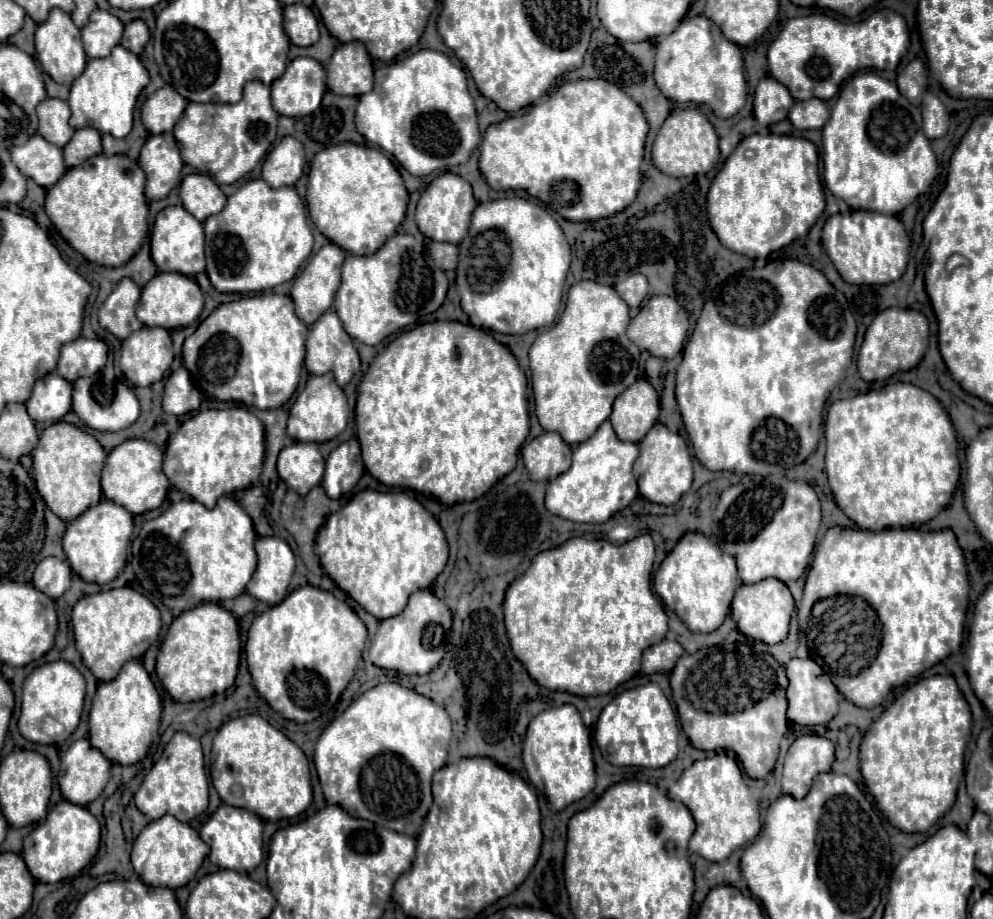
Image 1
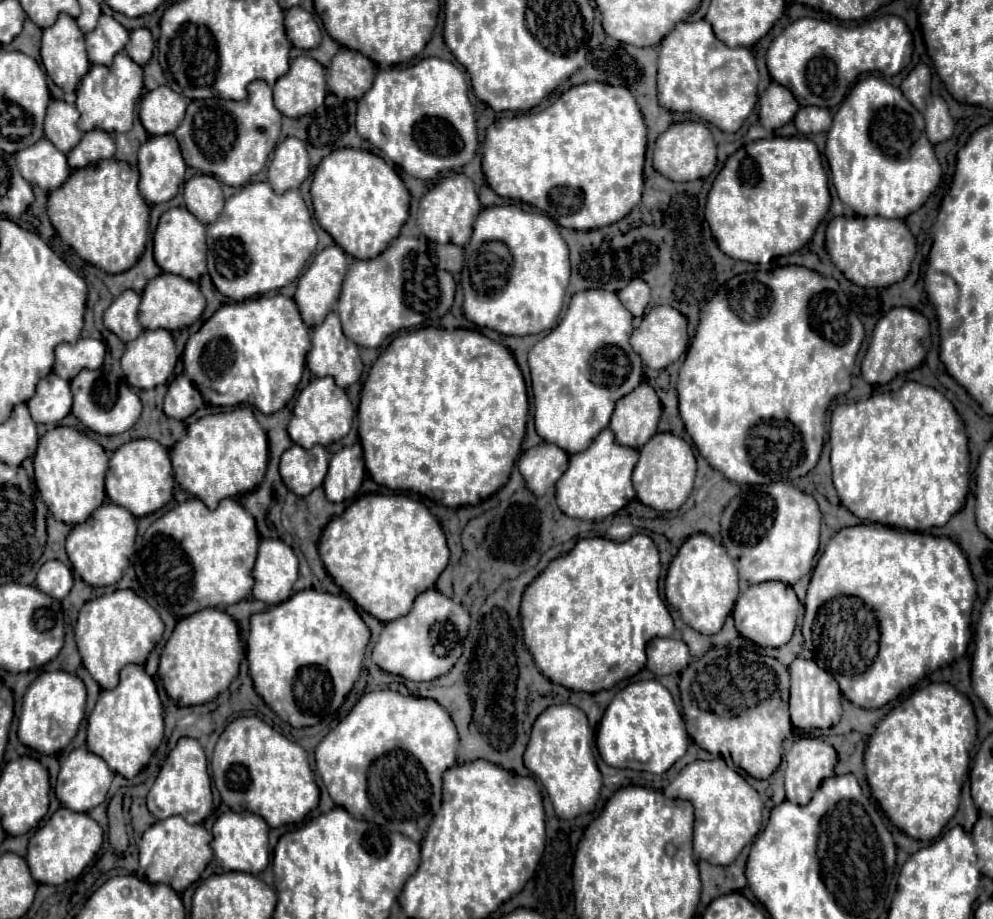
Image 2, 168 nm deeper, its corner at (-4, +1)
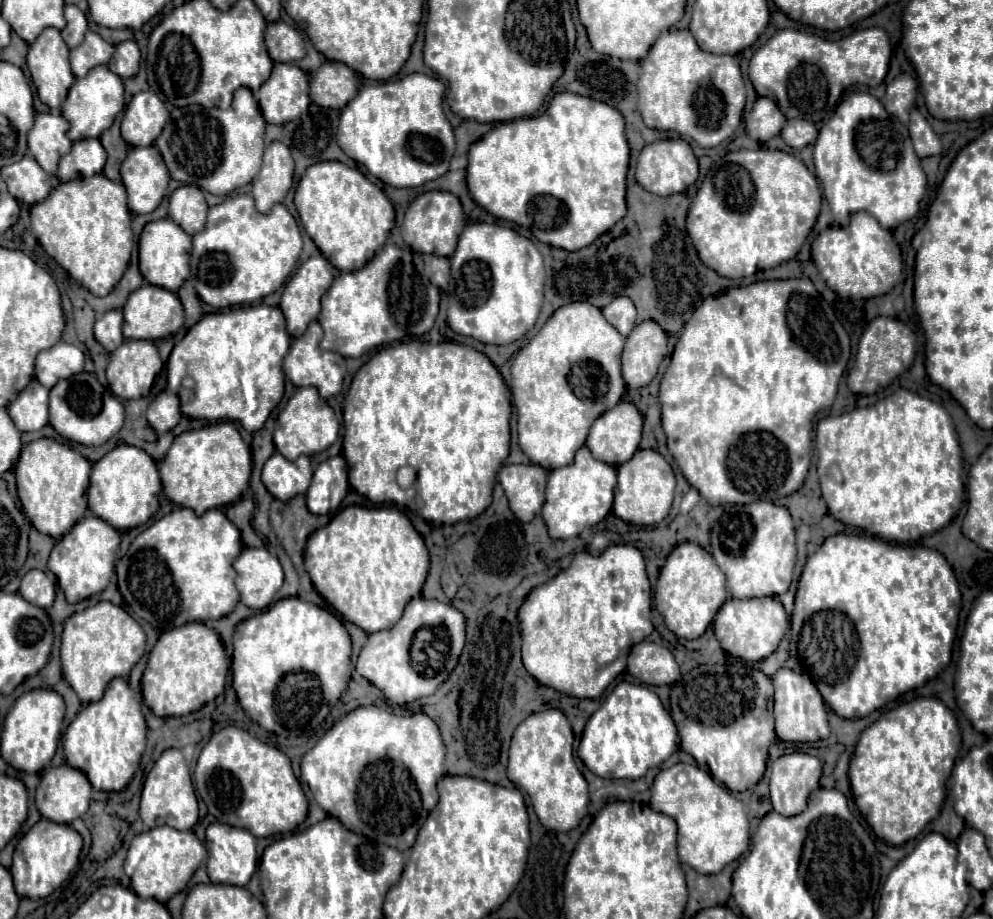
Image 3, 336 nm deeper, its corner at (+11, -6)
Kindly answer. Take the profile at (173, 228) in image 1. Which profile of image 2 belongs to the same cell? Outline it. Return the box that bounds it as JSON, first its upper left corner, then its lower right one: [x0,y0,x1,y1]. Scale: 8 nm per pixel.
[153,208,207,282]

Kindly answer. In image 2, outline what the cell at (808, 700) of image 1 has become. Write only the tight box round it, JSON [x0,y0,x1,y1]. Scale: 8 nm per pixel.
[789,658,841,728]

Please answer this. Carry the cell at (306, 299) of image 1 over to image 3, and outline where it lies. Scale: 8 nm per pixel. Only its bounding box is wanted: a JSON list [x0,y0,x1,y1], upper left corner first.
[280,255,332,337]

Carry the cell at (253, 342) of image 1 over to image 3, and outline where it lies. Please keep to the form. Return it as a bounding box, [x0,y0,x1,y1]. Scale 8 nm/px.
[165,305,290,431]

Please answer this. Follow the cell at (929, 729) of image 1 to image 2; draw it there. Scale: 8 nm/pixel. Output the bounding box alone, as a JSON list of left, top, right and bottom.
[865,684,977,840]

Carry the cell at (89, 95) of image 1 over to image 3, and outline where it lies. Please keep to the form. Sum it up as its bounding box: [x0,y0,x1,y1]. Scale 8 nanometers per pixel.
[62,65,124,141]

